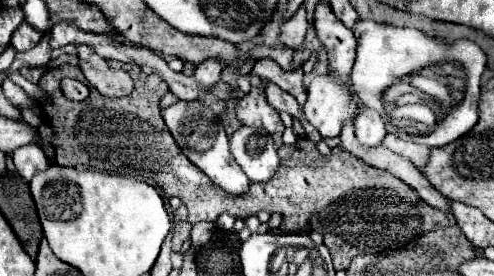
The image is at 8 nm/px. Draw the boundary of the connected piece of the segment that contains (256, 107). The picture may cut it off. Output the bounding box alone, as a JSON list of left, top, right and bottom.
[235,76,285,148]

